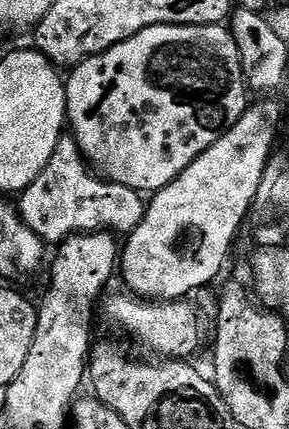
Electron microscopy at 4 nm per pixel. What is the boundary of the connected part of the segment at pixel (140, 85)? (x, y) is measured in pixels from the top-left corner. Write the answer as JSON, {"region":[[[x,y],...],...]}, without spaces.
{"region":[[[225,24],[221,25],[157,25],[148,27],[132,39],[124,39],[124,43],[116,43],[108,51],[104,51],[95,57],[89,57],[87,61],[81,61],[69,70],[66,82],[66,120],[69,132],[76,139],[80,151],[86,156],[86,160],[107,181],[115,181],[129,189],[137,189],[143,195],[153,195],[159,189],[168,187],[183,171],[195,161],[216,139],[220,139],[240,119],[240,115],[248,104],[248,86],[246,76],[242,74],[242,60],[240,51],[236,47],[234,37]]]}

